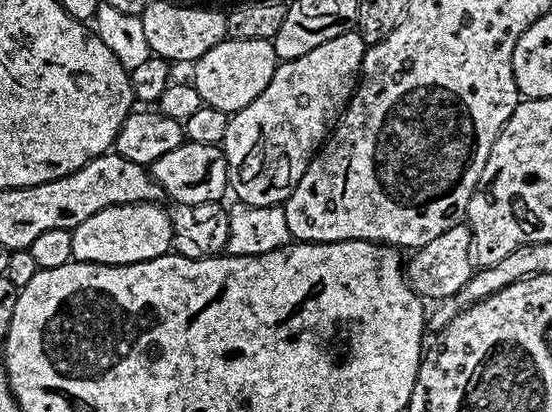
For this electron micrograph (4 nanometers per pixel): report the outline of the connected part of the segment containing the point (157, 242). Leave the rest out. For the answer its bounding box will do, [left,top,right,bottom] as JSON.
[72,202,173,266]

